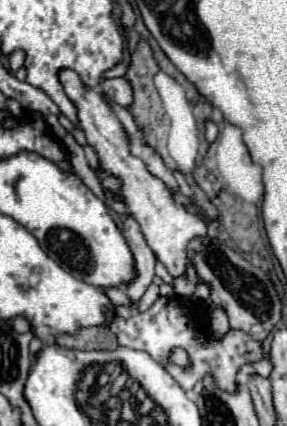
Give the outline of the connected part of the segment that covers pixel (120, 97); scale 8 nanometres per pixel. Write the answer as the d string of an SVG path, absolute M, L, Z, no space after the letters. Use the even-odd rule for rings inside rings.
M123 78L105 80L105 82L103 82L103 90L109 90L109 88L115 90L115 100L117 100L117 104L121 104L121 106L129 106L129 104L131 104L133 96L131 96L131 86L129 86L127 80L123 80Z

